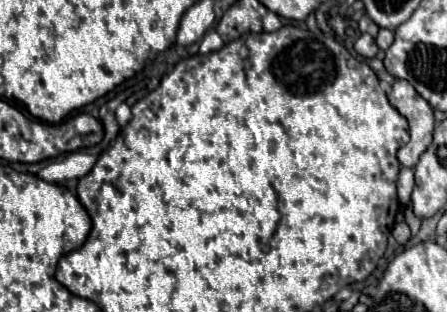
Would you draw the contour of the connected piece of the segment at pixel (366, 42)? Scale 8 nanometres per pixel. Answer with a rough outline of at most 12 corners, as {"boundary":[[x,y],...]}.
{"boundary":[[369,33],[355,41],[355,51],[375,57],[379,47]]}

